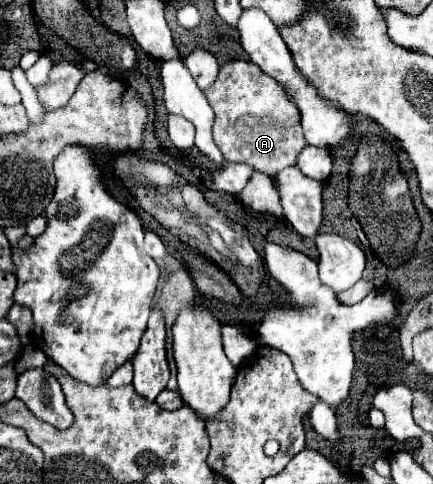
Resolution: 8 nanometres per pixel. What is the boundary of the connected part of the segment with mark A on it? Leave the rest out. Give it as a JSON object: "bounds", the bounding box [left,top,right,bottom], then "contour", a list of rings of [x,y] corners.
{"bounds":[204,61,306,175],"contour":[[[228,61],[220,67],[216,81],[204,91],[214,109],[214,143],[228,163],[248,163],[256,171],[276,175],[296,163],[298,153],[306,147],[302,139],[300,111],[290,103],[278,81],[258,71],[248,61]]]}

